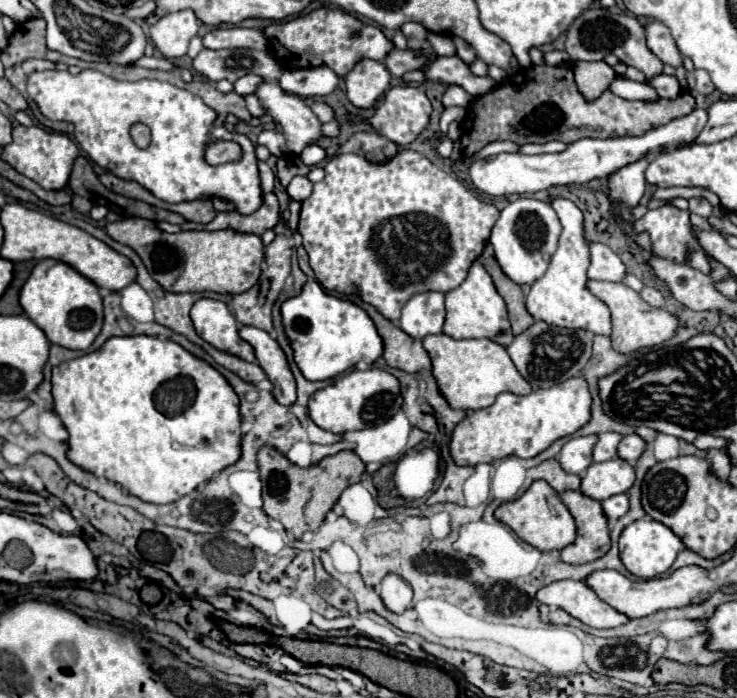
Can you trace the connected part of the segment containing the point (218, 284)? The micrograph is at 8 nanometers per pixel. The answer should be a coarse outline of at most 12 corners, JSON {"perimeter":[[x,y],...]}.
{"perimeter":[[106,224],[166,292],[242,294],[264,244],[232,230]]}

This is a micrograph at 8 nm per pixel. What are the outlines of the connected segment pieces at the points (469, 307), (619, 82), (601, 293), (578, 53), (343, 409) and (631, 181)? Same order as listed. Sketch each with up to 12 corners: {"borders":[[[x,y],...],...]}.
{"borders":[[[480,262],[446,294],[444,334],[514,340],[508,312]],[[616,78],[610,90],[624,100],[654,102],[652,86]],[[588,280],[610,308],[612,348],[658,346],[678,328],[624,282]],[[604,8],[584,10],[566,32],[572,60],[618,56],[646,78],[664,64],[644,26]],[[352,370],[314,392],[308,416],[344,434],[392,418],[398,380]],[[650,156],[608,176],[608,200],[626,238],[652,250],[648,232],[632,228],[630,210],[646,192]]]}

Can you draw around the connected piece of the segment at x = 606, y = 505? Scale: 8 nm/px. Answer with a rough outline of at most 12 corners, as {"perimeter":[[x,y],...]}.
{"perimeter":[[626,494],[602,502],[606,518],[616,520],[628,512]]}

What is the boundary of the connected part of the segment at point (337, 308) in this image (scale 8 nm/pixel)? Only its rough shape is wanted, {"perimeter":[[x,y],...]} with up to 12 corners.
{"perimeter":[[308,280],[282,302],[306,380],[372,364],[384,344],[370,316]]}

